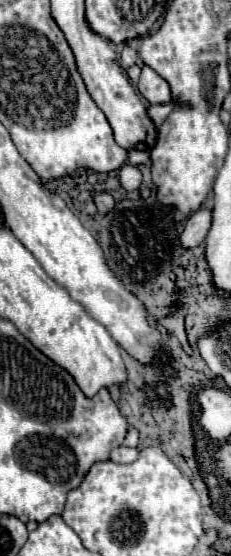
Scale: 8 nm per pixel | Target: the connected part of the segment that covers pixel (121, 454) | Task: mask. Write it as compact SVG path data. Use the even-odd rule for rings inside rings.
M117 446L111 450L111 460L119 462L119 464L129 464L137 458L137 448L129 448L129 446Z

